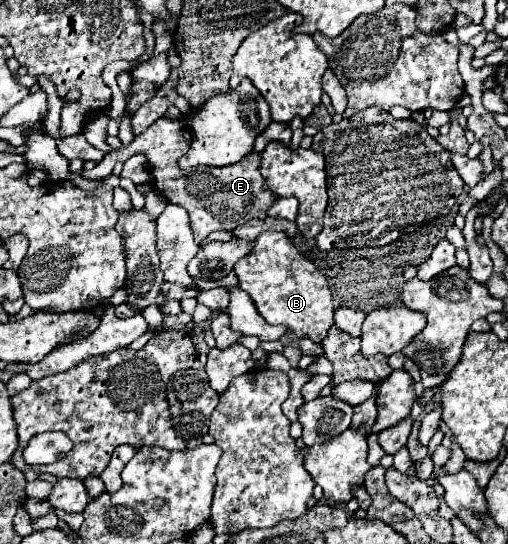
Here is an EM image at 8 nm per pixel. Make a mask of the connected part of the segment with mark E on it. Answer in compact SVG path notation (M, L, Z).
M160 118L144 134L138 134L130 146L124 146L106 154L104 160L96 164L92 170L82 170L82 176L88 180L102 180L112 174L112 166L116 162L126 162L130 156L134 156L134 152L146 154L154 188L160 194L164 194L168 202L186 208L190 216L190 228L198 244L202 244L202 240L214 230L232 232L236 226L242 226L254 218L264 220L276 196L268 190L266 180L260 174L260 156L252 152L242 162L226 168L202 168L202 172L194 172L194 170L184 172L174 164L178 162L178 158L182 158L188 152L190 142L192 142L190 128L184 128L182 124L168 118Z

